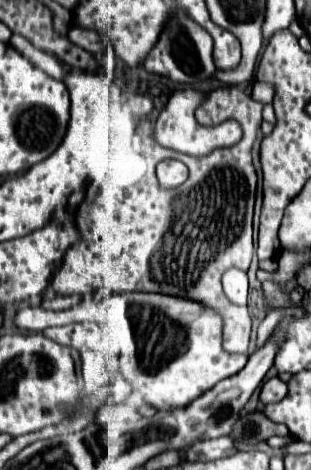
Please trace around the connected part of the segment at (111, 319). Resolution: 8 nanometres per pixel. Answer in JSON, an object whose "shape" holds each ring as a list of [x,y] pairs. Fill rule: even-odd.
{"shape":[[[141,291],[117,293],[117,295],[111,295],[107,301],[111,301],[107,309],[107,323],[113,325],[121,337],[121,357],[119,357],[121,369],[119,371],[125,379],[129,379],[133,389],[143,393],[143,397],[159,411],[185,407],[187,403],[191,403],[191,399],[197,399],[197,395],[211,389],[221,379],[239,373],[247,363],[246,354],[227,353],[221,347],[223,317],[215,309],[203,305],[201,301],[163,295],[163,293],[141,293]]]}

